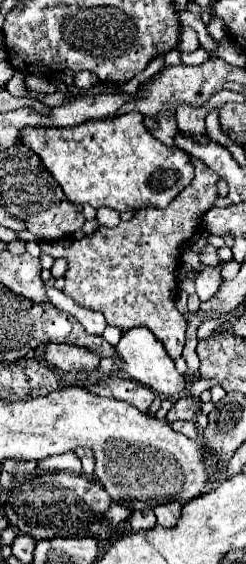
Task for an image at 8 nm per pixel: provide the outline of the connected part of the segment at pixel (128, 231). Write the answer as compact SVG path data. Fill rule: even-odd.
M192 160L192 168L192 182L168 208L142 208L130 222L120 222L114 228L100 226L94 234L72 240L68 246L58 242L40 244L44 254L68 260L68 270L64 274L66 296L72 296L72 300L84 308L102 312L106 322L122 332L134 326L150 328L172 358L182 356L186 334L186 318L174 306L180 252L202 228L204 212L218 200L218 174L200 160Z

